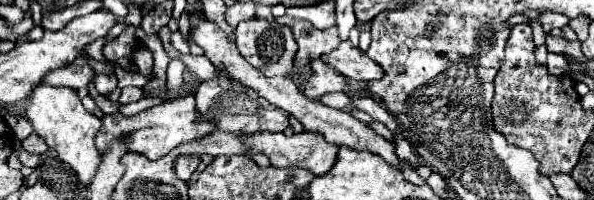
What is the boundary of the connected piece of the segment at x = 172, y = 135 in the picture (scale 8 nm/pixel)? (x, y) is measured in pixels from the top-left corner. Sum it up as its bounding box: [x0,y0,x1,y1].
[95,94,217,160]

